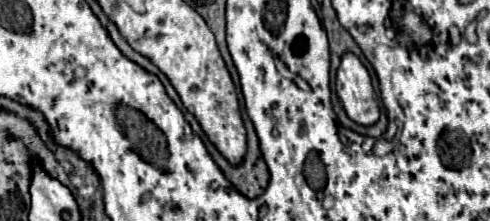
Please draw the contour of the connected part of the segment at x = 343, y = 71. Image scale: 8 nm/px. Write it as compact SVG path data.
M344 54L336 74L336 92L350 120L362 126L378 122L380 108L374 96L372 80L364 64L354 54Z

